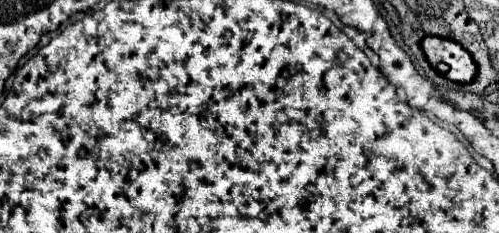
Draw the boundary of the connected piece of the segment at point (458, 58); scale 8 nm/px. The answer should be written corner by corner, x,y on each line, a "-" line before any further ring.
426,35
420,43
426,61
436,67
438,63
446,63
450,69
446,73
446,77
450,81
456,83
470,83
474,79
476,73
476,65
470,57
470,53
466,53
458,43
452,43
450,39
442,39
442,37
430,37

